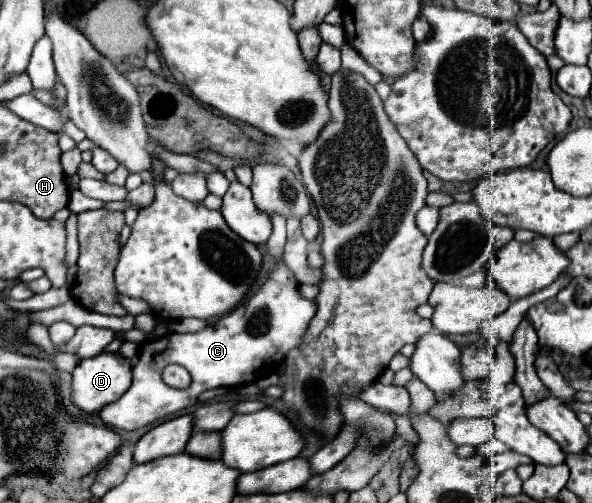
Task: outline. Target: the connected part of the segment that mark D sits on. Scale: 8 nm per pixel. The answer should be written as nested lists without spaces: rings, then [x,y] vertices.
[[[101,352],[99,356],[85,358],[77,364],[73,370],[73,382],[71,382],[71,402],[83,412],[83,414],[99,414],[105,404],[111,404],[113,400],[119,400],[123,392],[131,386],[131,362],[121,358],[119,354],[107,354]]]

